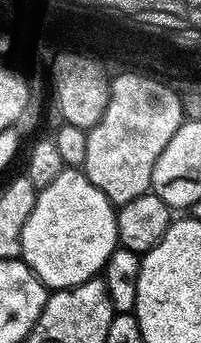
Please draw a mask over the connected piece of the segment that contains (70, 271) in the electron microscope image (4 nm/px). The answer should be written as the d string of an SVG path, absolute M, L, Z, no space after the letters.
M65 168L54 184L37 193L34 212L22 228L20 253L45 287L65 290L97 277L117 245L112 201L84 175L83 169Z

